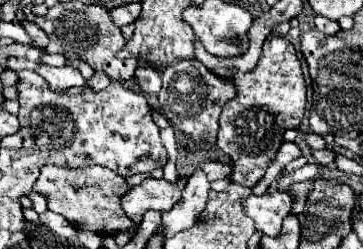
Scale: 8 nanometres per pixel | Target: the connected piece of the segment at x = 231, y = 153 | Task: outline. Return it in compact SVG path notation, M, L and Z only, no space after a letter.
M270 36L262 46L258 66L252 72L242 74L242 78L234 78L234 86L238 94L220 114L216 144L234 166L232 180L240 186L252 188L274 160L284 142L284 132L298 128L304 118L306 84L294 46L284 42L280 36Z

